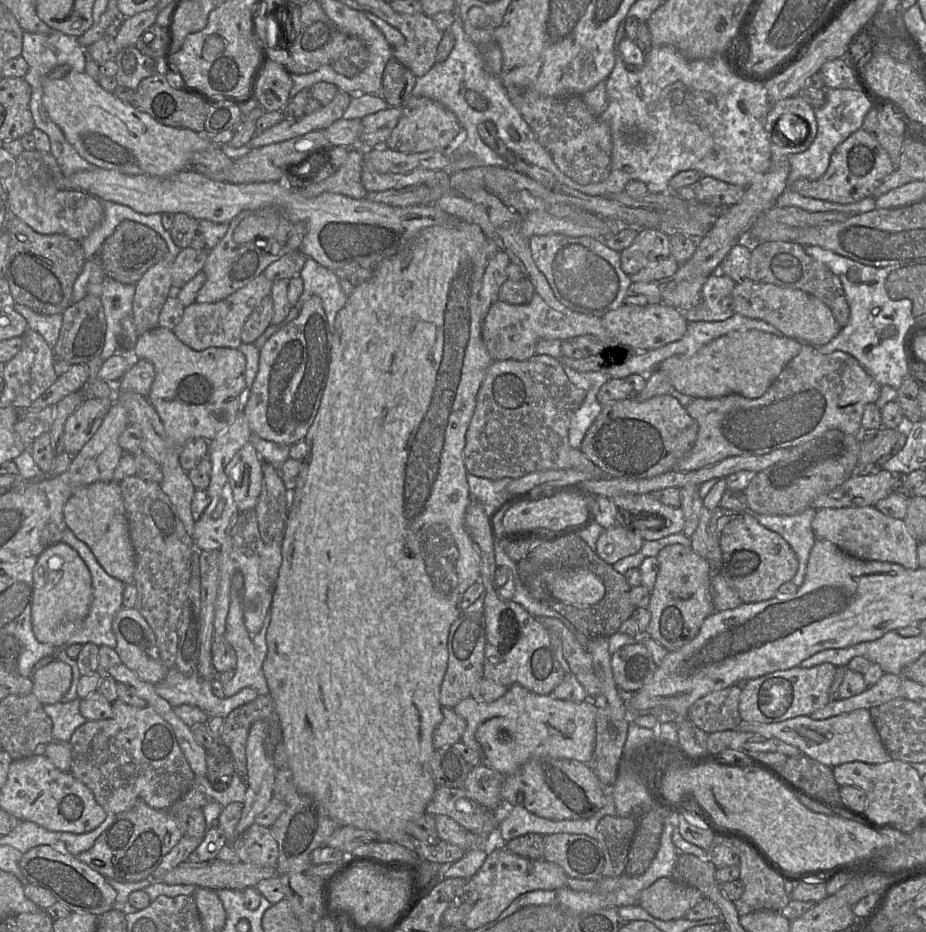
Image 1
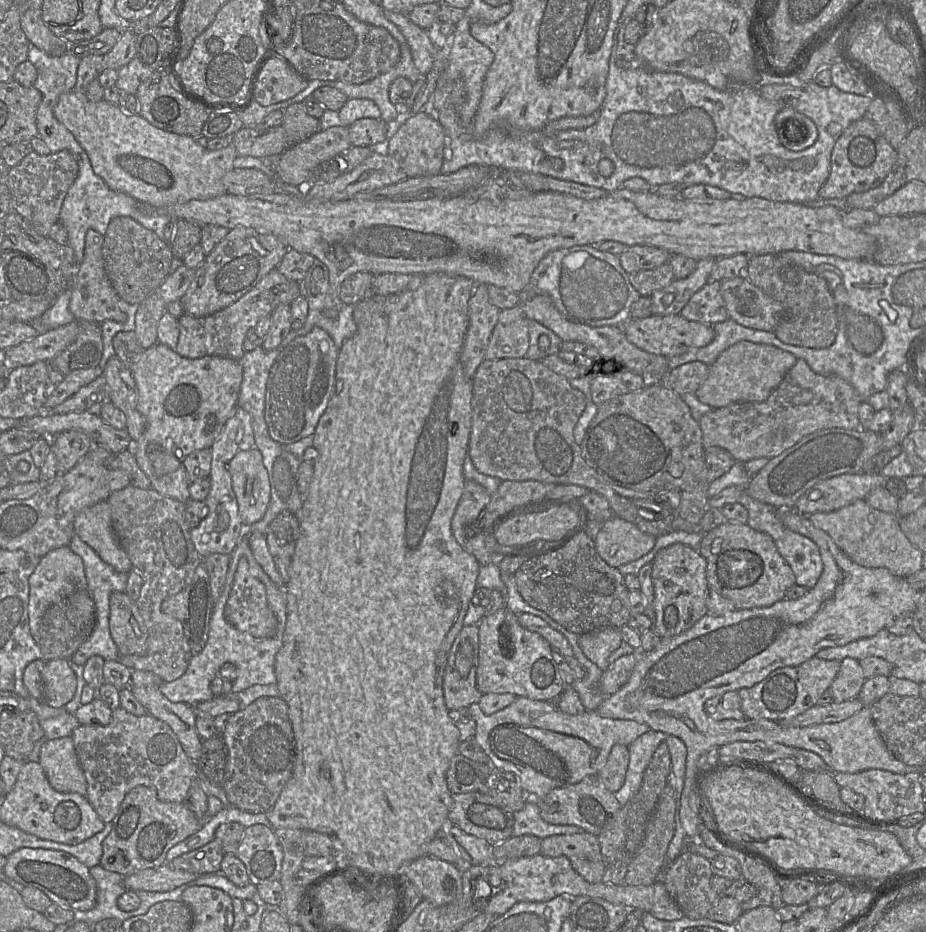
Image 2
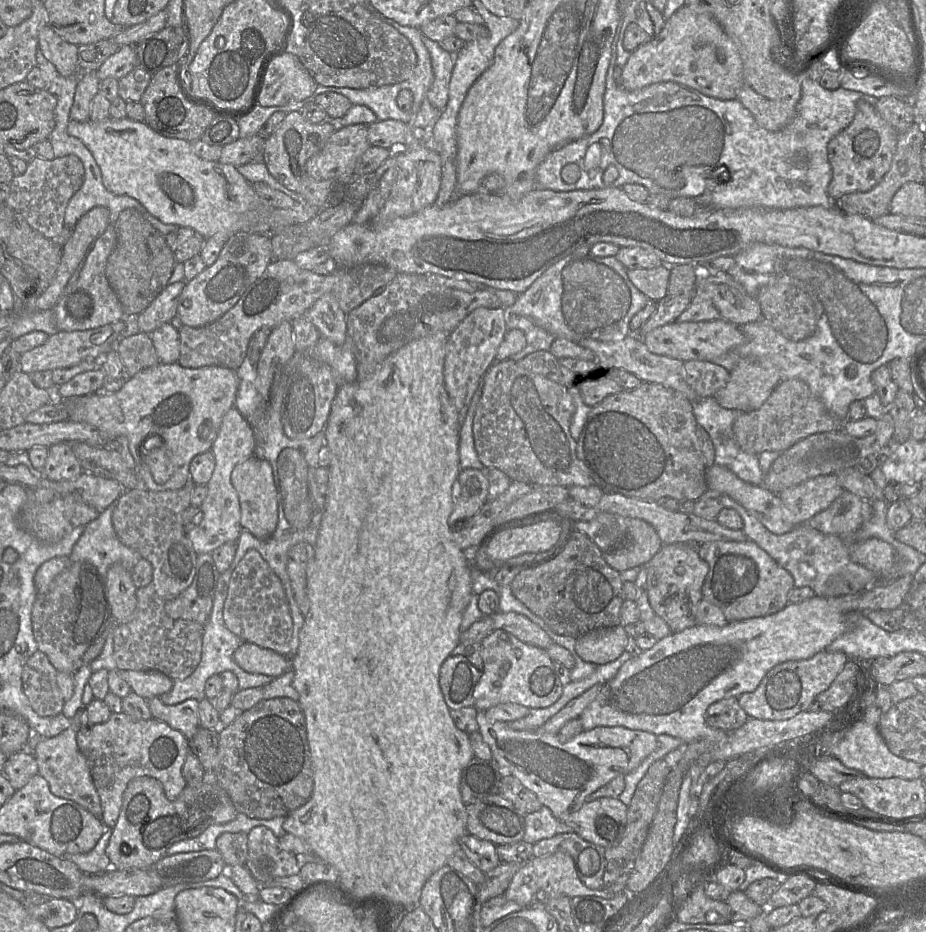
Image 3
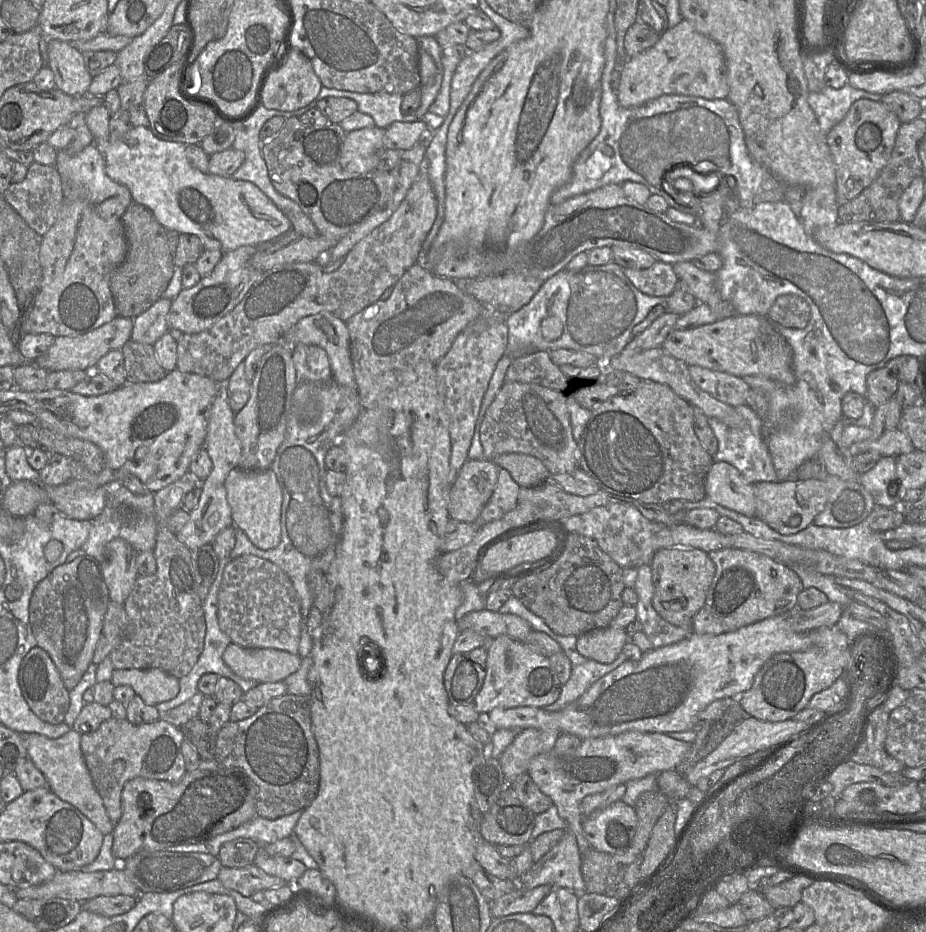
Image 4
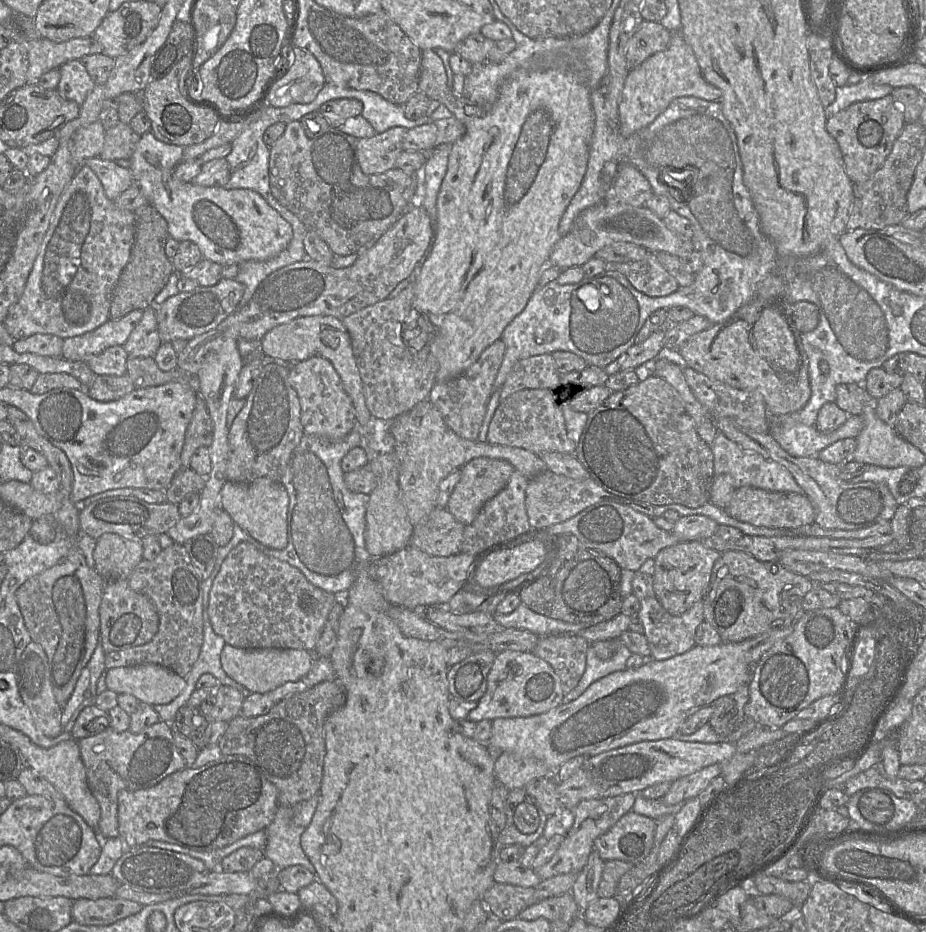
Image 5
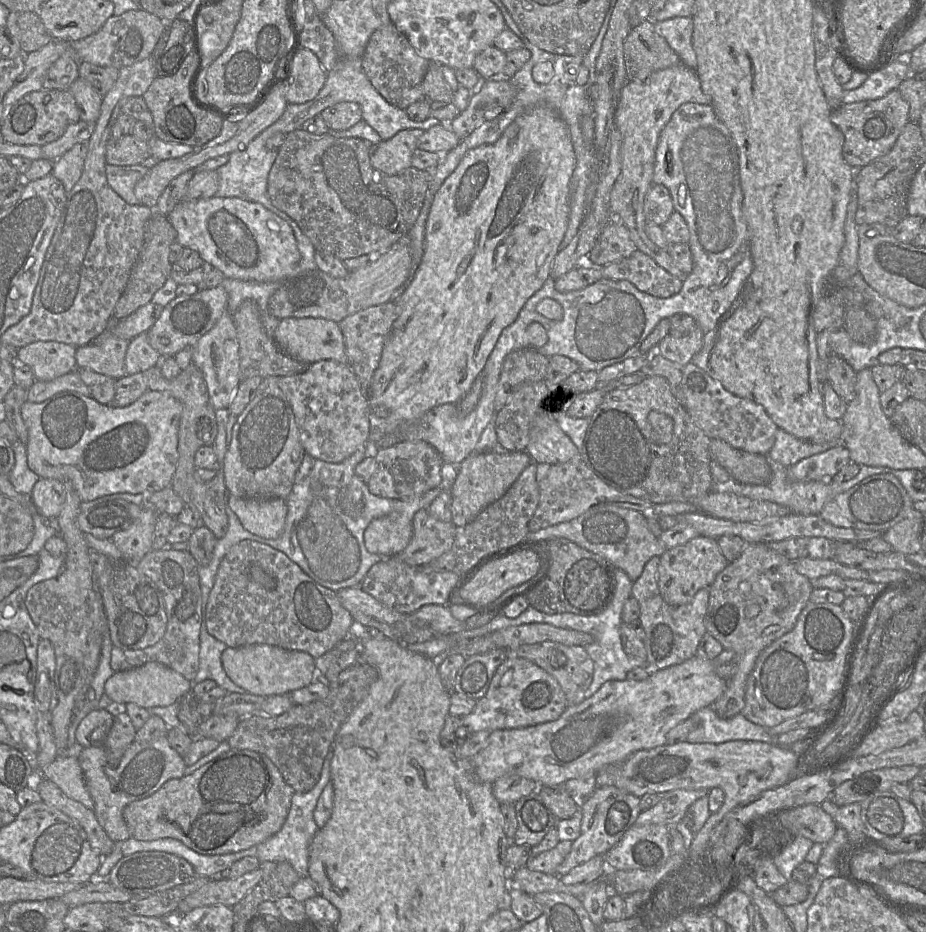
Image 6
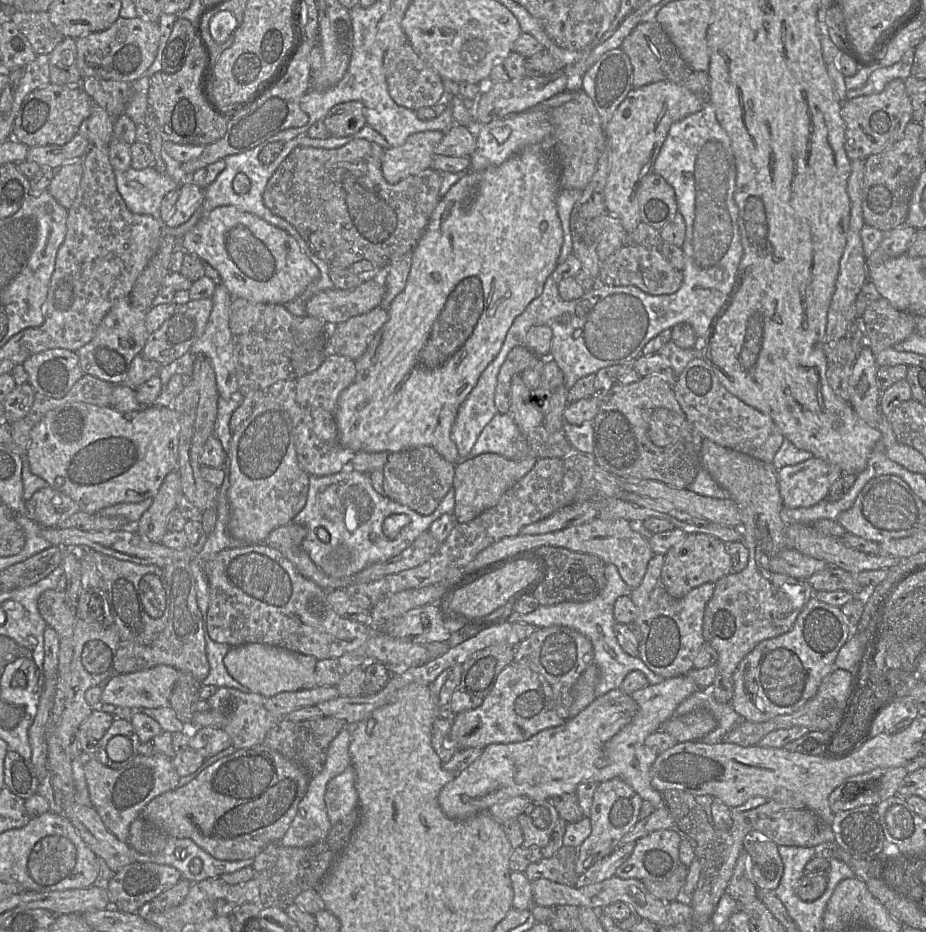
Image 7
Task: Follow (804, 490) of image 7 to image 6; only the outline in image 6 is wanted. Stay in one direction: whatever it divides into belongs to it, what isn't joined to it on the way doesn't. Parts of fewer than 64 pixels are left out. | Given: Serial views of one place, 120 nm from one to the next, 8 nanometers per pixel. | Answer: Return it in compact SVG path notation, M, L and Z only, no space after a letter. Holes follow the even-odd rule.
M840 444L787 467L787 477L791 482L828 481L849 462L850 452Z

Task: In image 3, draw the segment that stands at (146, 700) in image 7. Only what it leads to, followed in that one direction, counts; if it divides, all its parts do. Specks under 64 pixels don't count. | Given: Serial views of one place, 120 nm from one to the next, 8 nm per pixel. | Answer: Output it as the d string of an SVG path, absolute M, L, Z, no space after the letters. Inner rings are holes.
M118 670L118 673L132 691L145 700L160 697L169 692L173 686L173 680L157 670Z

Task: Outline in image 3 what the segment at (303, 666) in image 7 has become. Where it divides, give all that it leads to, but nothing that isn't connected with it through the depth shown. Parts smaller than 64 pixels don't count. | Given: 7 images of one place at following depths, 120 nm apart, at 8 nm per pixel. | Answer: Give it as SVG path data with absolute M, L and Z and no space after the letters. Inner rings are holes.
M244 642L235 650L233 658L248 673L277 678L291 668L290 659L292 657L286 657L274 650Z

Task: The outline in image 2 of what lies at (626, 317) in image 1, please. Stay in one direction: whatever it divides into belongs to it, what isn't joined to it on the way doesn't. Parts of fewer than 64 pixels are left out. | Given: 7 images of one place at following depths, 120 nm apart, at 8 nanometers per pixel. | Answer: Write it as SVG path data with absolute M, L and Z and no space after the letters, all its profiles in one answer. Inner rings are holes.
M652 314L645 318L631 318L622 326L622 329L628 341L638 348L666 358L684 354L693 348L704 347L714 338L712 325L690 321L680 314Z

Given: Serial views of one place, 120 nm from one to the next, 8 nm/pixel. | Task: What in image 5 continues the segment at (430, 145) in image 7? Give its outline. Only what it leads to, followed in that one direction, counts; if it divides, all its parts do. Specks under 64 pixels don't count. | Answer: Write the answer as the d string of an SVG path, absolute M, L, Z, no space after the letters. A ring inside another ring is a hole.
M393 127L370 138L359 138L357 159L363 173L379 174L395 168L407 131L405 127Z

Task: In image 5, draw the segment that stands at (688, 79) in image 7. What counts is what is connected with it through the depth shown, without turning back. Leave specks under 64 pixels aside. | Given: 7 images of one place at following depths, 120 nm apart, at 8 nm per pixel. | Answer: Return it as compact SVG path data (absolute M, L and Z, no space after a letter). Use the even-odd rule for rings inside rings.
M643 21L626 46L629 70L636 68L647 58L668 48L672 33L660 22Z

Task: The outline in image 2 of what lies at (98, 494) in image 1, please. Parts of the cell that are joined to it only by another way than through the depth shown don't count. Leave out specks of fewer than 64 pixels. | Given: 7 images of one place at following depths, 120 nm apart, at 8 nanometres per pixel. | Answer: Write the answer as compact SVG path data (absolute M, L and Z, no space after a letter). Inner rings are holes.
M107 500L79 512L74 520L74 533L116 571L132 570L132 562L112 529Z

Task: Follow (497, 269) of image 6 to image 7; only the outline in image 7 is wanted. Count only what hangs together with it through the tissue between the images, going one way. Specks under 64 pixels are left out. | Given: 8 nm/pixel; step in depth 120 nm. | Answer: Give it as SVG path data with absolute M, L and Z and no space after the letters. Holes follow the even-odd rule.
M553 138L533 144L499 166L483 171L469 171L440 199L417 246L412 252L412 265L405 288L391 303L389 318L371 340L365 353L355 360L357 374L354 381L341 392L337 400L335 418L342 445L355 452L400 452L419 447L433 447L446 461L456 465L460 461L451 430L460 405L476 386L479 377L499 353L508 330L531 301L541 295L546 280L557 266L563 244L563 229L558 216L556 199L560 192L559 170L555 160Z

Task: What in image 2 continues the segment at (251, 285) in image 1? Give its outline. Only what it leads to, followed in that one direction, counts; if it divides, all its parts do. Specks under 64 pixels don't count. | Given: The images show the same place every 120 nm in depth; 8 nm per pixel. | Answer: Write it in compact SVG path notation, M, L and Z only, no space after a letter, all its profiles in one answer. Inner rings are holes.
M273 269L253 289L222 310L204 317L183 313L178 319L179 338L176 352L189 359L220 356L238 361L245 353L243 342L248 330L261 318L271 315L277 306L290 305L300 295L302 295L301 282L290 280L277 269Z

